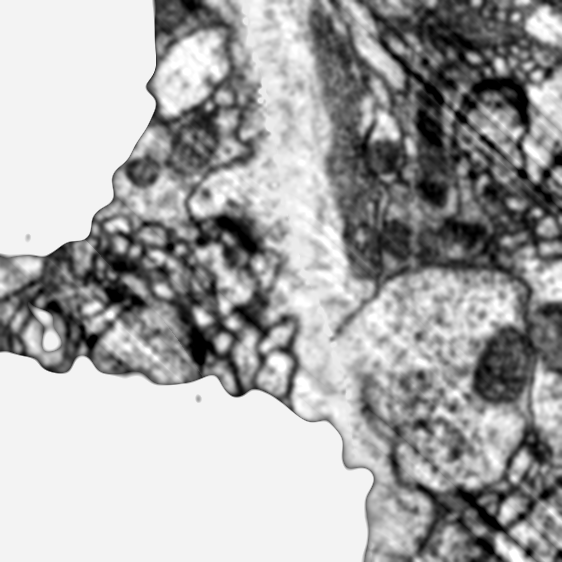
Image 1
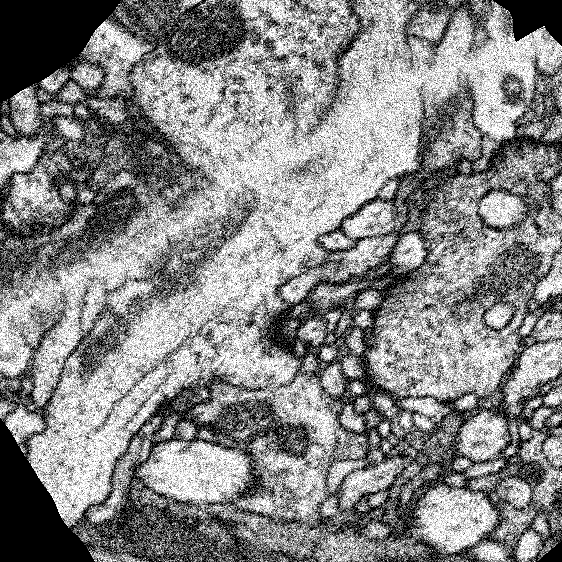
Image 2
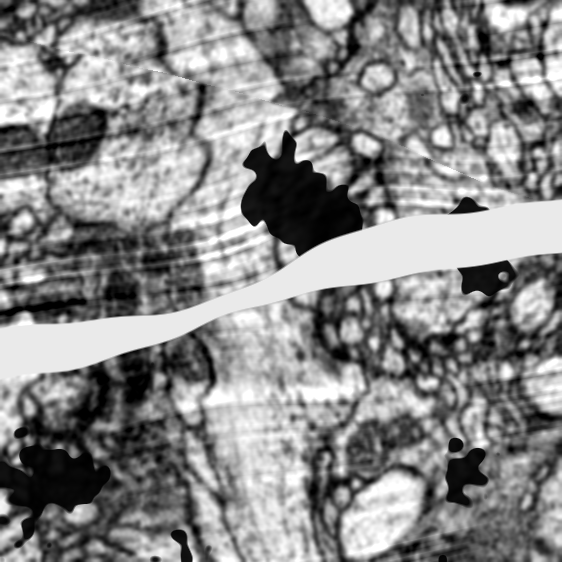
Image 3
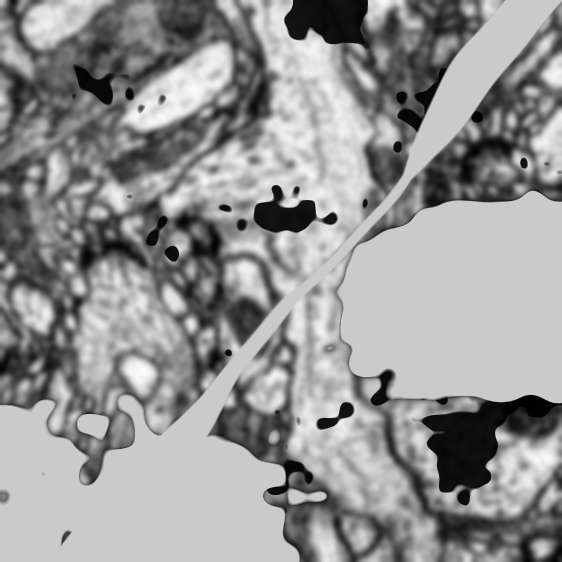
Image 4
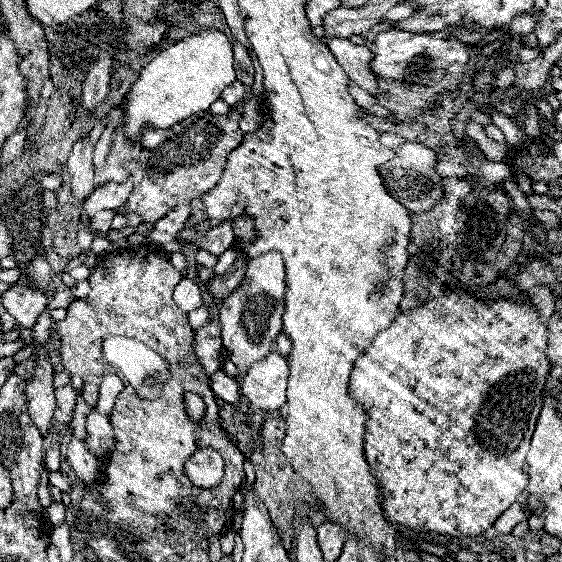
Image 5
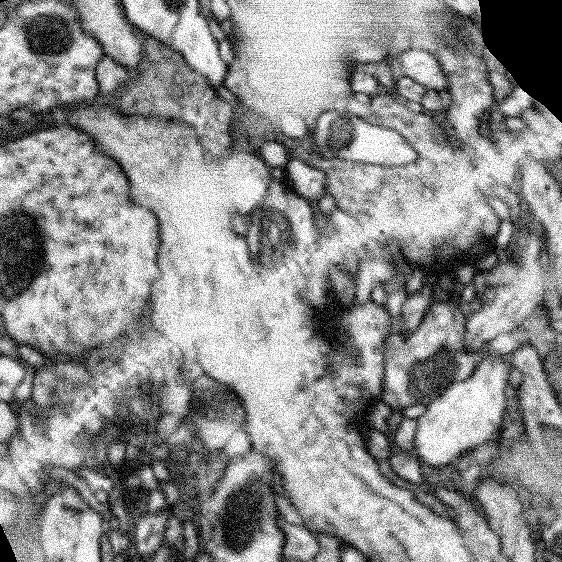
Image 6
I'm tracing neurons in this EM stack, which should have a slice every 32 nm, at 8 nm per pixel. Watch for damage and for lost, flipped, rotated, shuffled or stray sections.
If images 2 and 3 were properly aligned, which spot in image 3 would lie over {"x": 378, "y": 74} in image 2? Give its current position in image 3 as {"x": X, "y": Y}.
{"x": 202, "y": 37}

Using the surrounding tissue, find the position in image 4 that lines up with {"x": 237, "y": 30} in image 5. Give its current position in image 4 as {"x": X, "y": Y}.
{"x": 239, "y": 30}

